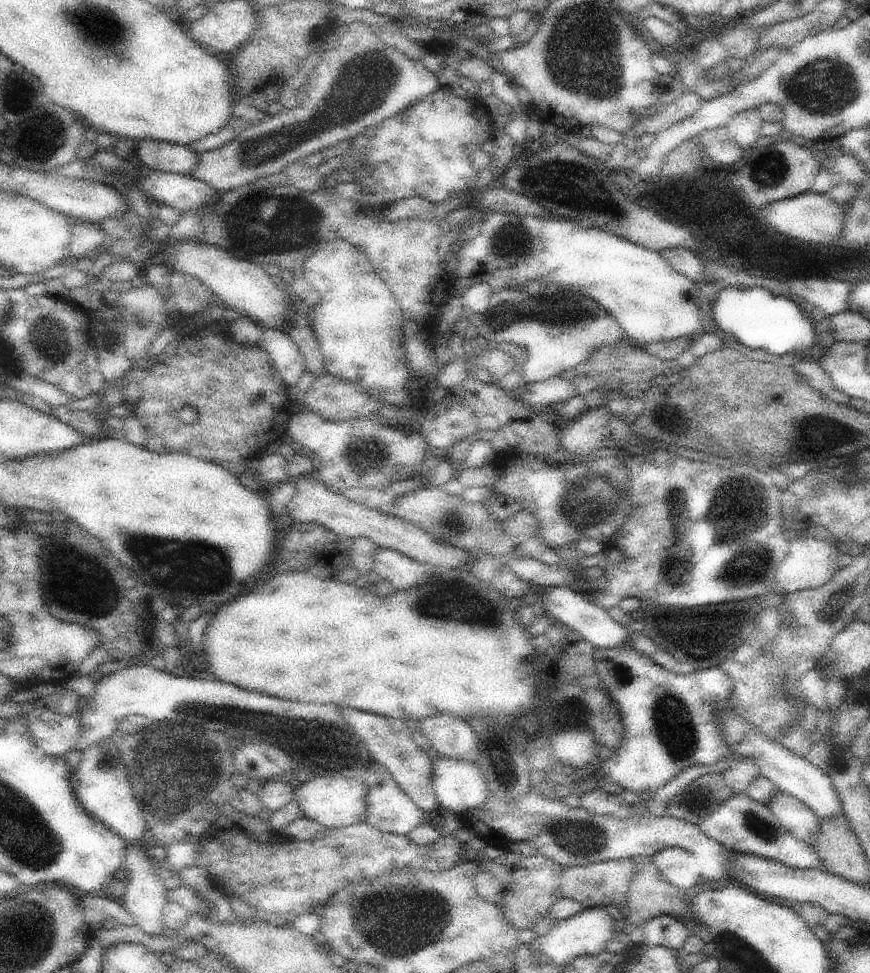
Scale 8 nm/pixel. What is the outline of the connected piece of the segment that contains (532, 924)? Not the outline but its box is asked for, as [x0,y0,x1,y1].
[501,854,563,931]

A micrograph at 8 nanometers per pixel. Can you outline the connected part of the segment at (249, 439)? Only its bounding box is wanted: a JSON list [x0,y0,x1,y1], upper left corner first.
[136,333,293,477]

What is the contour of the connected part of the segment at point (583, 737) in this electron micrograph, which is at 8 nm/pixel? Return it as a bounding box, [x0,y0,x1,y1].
[552,728,601,768]

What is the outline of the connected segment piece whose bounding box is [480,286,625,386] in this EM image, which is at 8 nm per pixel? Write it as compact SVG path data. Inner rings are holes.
M564 286L550 290L554 292L546 294L546 298L530 298L528 289L515 291L504 288L493 294L489 306L482 312L483 325L492 326L490 332L480 332L486 341L496 340L499 343L500 340L508 340L526 350L527 357L522 368L523 386L558 377L568 369L575 370L594 350L612 346L625 335L618 322L596 300Z

